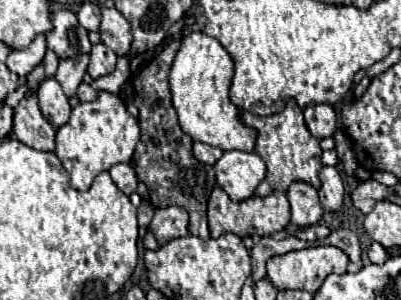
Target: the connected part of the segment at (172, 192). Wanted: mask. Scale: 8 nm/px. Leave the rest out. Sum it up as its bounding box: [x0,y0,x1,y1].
[131,42,215,240]

